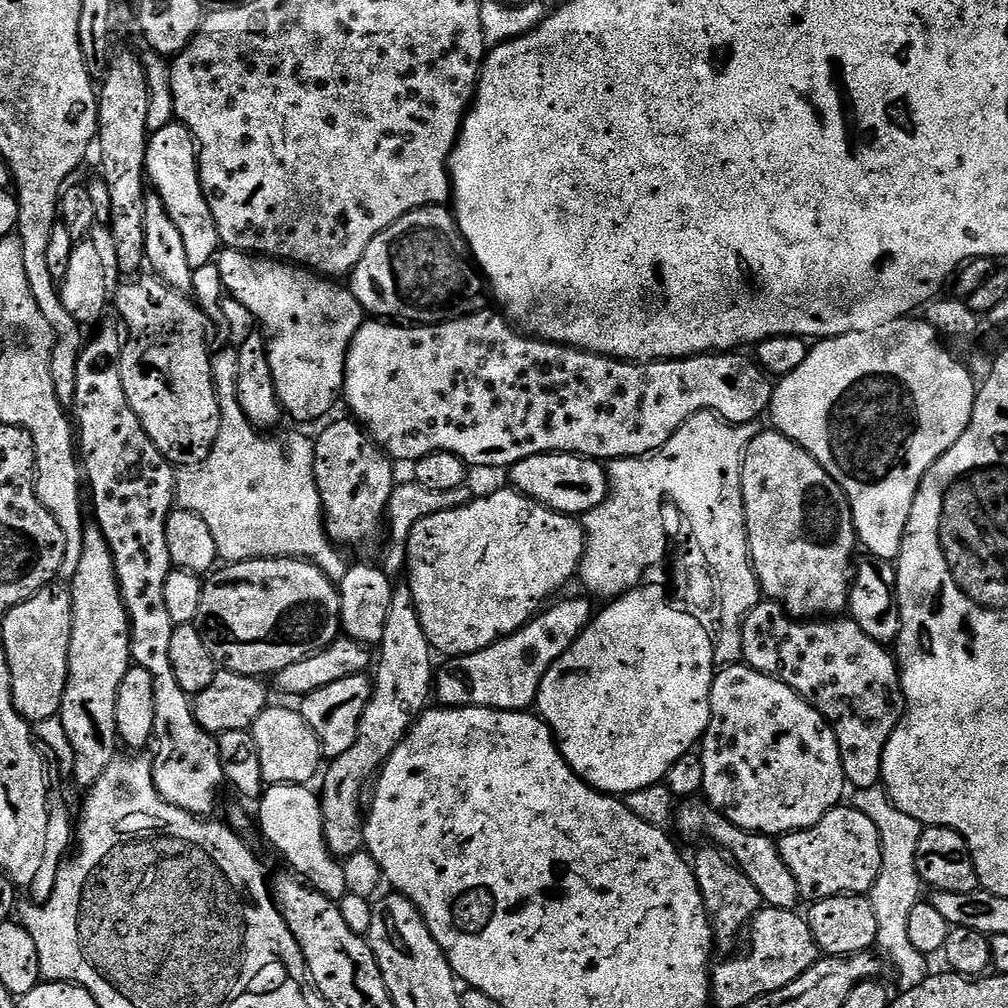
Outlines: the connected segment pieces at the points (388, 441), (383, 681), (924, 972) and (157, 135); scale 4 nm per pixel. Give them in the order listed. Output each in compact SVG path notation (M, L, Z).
M481 310L474 312L470 316L463 316L461 320L445 320L442 324L426 324L423 326L401 326L396 322L365 322L361 328L354 334L354 338L348 347L346 354L346 366L344 367L344 386L342 389L342 400L348 403L351 415L357 424L372 437L372 440L378 445L385 454L393 461L409 460L415 462L433 456L435 452L445 452L446 454L454 454L458 458L462 458L473 469L476 468L504 468L511 469L512 465L522 462L526 458L534 458L538 454L550 454L551 452L569 452L575 456L588 456L592 460L607 462L609 460L625 460L627 456L651 456L653 452L657 452L662 445L667 442L675 432L681 428L688 419L699 412L713 411L719 414L725 421L730 424L748 424L755 423L760 415L767 413L772 406L772 389L773 381L770 379L769 373L760 367L759 363L750 361L744 357L744 354L737 354L735 351L721 352L719 354L705 354L702 356L689 356L687 360L654 360L651 362L633 362L631 360L614 360L611 356L599 356L597 352L583 352L580 348L569 348L566 344L552 344L548 340L538 340L535 336L527 335L517 330L499 311L488 312L489 310Z
M400 582L393 587L390 606L386 610L386 634L382 634L382 642L378 645L378 659L374 664L372 681L372 697L366 706L366 714L362 714L358 726L358 738L354 738L354 746L346 750L339 758L327 765L324 776L324 789L319 789L320 809L324 826L322 835L327 851L337 858L347 858L364 848L364 821L365 809L360 809L360 799L364 796L364 787L383 768L390 754L400 745L405 736L412 731L412 725L424 715L434 696L434 664L432 668L434 649L432 643L426 638L426 630L422 630L422 622L418 618L418 610L414 606L414 594L407 583Z
M883 786L858 788L851 793L851 796L851 807L866 814L866 818L870 818L874 826L878 826L878 838L882 846L882 866L870 893L874 914L878 918L876 948L887 963L888 960L892 963L892 968L896 971L896 980L900 983L899 987L913 988L921 984L930 974L929 961L921 952L914 950L909 933L910 910L914 910L914 906L922 900L920 896L922 885L916 859L918 838L922 838L925 825L920 824L918 818L910 818L910 814L898 810L898 806L888 796L888 789Z
M173 122L162 126L162 130L151 133L146 150L146 176L150 181L151 187L166 202L166 210L170 212L170 219L174 221L174 226L182 233L182 243L186 249L186 259L190 261L193 270L200 270L208 263L217 259L222 245L218 226L214 222L214 214L210 214L210 206L204 197L204 191L200 185L200 162L198 159L198 145L193 140L190 130L186 125Z

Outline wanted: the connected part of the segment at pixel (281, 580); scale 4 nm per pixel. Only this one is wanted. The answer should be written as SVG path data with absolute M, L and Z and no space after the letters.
M265 558L222 568L203 581L202 602L198 602L194 623L198 634L202 634L202 642L206 642L206 650L210 650L223 671L272 678L286 670L286 666L294 666L294 662L302 662L302 658L326 650L341 635L340 589L318 570L318 566L307 560Z

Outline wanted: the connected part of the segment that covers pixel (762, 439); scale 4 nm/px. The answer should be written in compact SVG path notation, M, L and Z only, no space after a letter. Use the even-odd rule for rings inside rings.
M762 430L748 443L748 449L744 452L744 465L742 466L742 498L744 499L744 513L746 514L746 530L748 531L748 549L752 555L752 565L756 571L756 577L760 583L761 593L767 599L776 601L784 606L789 616L797 618L836 618L848 607L848 591L852 589L852 574L854 561L858 553L858 537L852 507L838 482L826 474L826 470L816 461L805 448L800 448L790 438L786 438L781 432L775 430Z

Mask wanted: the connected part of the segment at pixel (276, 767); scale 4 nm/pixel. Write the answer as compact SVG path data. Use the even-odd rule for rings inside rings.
M270 706L252 723L252 737L258 750L258 762L262 762L265 785L303 784L311 785L312 779L322 768L320 739L310 730L306 718L295 707L276 708ZM321 764L321 768L320 768Z

